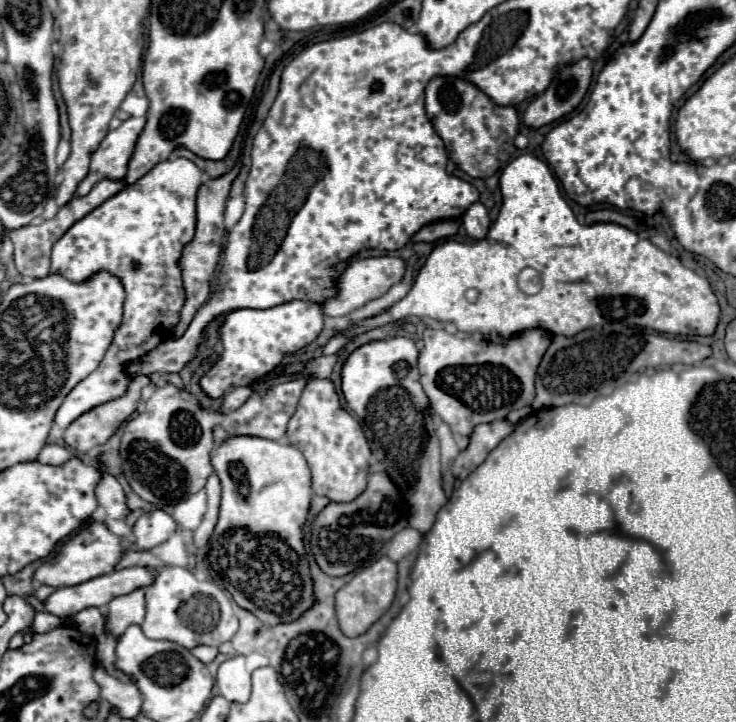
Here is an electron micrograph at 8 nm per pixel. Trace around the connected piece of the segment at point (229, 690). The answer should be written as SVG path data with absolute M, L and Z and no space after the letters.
M234 656L220 664L216 684L220 694L230 702L248 702L252 690L252 674L246 668L244 656Z

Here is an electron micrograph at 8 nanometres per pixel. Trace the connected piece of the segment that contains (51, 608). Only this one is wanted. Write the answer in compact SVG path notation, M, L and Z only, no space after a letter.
M134 566L134 568L124 568L124 570L118 570L118 572L108 572L108 574L102 574L102 576L96 576L92 580L88 580L88 582L82 582L78 586L64 586L64 588L54 590L54 594L44 604L44 610L54 614L54 616L60 616L60 618L70 618L78 610L84 610L84 608L90 608L90 606L102 608L114 596L130 594L130 592L134 592L138 588L150 586L156 576L158 576L158 570L150 568L150 566Z

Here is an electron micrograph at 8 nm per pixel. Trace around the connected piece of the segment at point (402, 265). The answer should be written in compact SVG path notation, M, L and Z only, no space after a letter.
M380 256L380 258L360 258L352 260L348 268L342 272L342 276L336 280L338 294L322 304L322 310L326 316L344 316L354 312L356 308L362 308L362 304L384 296L396 282L402 280L406 270L406 262L396 256Z

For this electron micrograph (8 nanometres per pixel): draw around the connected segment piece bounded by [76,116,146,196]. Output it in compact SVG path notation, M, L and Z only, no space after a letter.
M128 118L122 122L120 128L108 132L108 136L100 142L98 150L92 154L90 172L80 182L76 194L86 196L92 186L102 178L124 178L128 170L130 156L134 152L136 140L146 124L146 118Z

